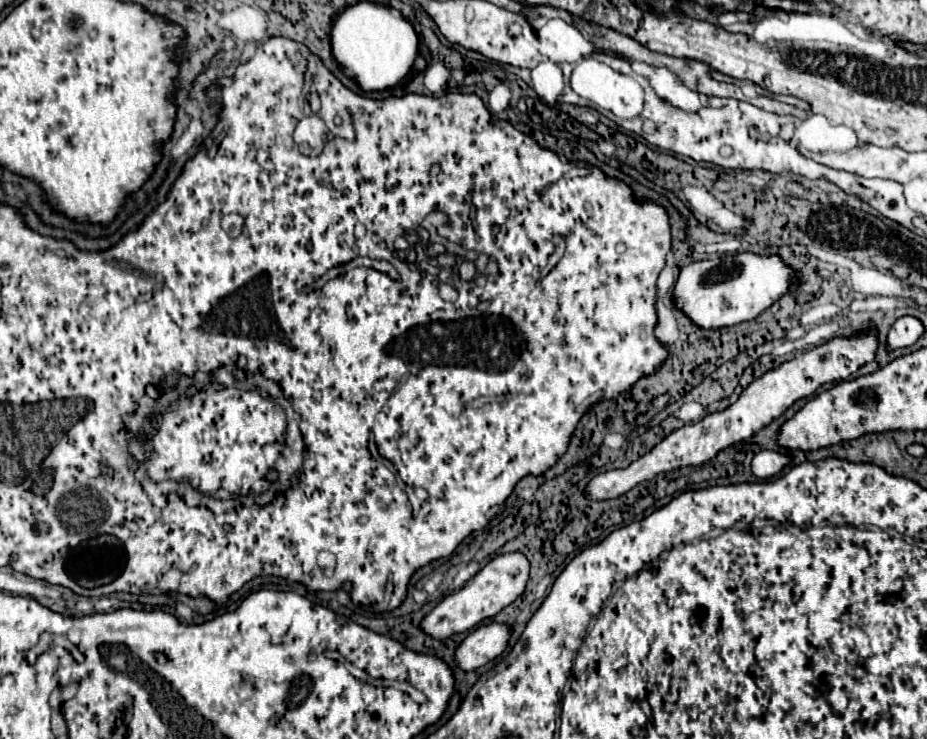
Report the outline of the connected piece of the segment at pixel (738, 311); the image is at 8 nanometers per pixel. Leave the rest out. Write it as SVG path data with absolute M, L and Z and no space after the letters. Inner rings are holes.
M736 253L690 263L680 271L674 287L676 305L704 329L730 327L756 319L800 281L800 271L784 263L780 255Z

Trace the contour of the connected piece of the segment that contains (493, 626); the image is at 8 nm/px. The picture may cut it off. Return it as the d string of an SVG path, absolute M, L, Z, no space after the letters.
M488 623L474 629L456 649L456 661L464 671L478 669L496 659L508 645L512 627L506 623Z

